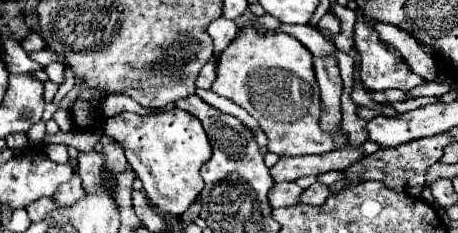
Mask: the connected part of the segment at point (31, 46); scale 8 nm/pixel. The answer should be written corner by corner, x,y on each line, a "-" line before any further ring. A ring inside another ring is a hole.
30,30
28,34
26,34
26,38
22,38
22,48
26,50
26,52
32,52
32,50
42,50
44,48
44,42
42,42
42,36
36,32
36,30

